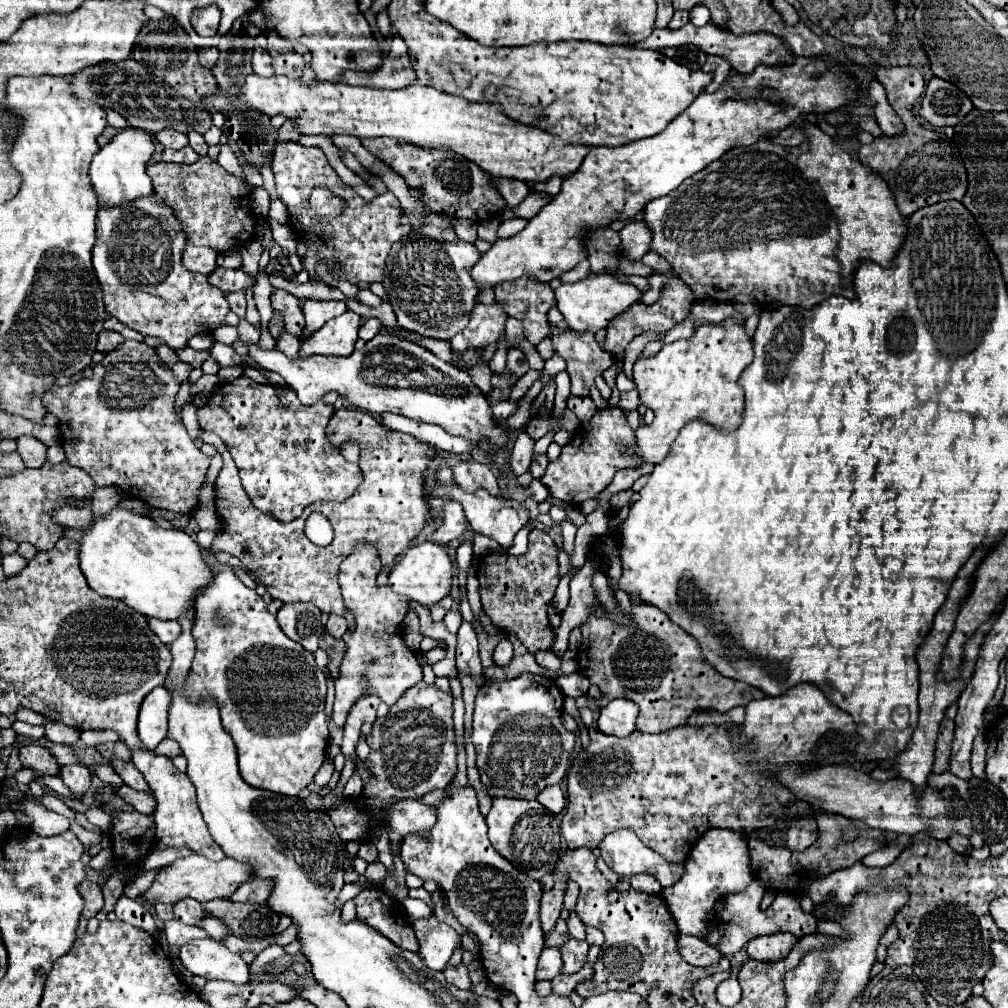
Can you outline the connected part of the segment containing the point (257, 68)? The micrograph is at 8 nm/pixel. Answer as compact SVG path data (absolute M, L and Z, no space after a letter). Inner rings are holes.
M258 48L252 52L254 52L254 56L252 56L254 72L260 76L272 76L274 74L272 72L272 56L266 50L258 50Z

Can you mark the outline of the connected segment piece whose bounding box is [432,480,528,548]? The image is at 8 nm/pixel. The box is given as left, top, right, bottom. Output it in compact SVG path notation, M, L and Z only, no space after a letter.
M436 480L434 488L432 488L432 496L438 498L438 500L456 500L456 502L460 502L464 512L466 512L466 518L468 518L472 530L478 532L478 534L494 538L502 548L510 548L512 540L514 540L514 534L524 524L528 524L528 510L524 506L520 506L520 502L516 502L516 500L500 500L500 498L490 496L488 492L484 492L484 488L478 488L476 492L466 492L466 490L462 490L462 486L456 484L456 480L452 480L452 482Z

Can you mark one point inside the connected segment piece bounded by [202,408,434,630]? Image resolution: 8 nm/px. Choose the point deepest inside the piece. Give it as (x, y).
(388, 509)

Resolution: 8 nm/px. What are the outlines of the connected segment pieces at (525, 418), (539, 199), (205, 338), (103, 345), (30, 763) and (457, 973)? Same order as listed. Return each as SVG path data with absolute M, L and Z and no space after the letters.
M537 379L529 391L526 393L524 397L522 397L517 402L516 411L512 416L507 418L506 422L510 429L520 430L522 429L525 424L527 424L531 419L530 408L531 404L541 392L543 385L540 379Z
M530 192L516 208L512 208L512 212L514 212L514 216L520 216L520 218L530 220L530 218L534 218L534 216L540 212L540 208L542 208L544 204L548 204L550 200L552 200L552 198L548 198L548 196L544 196L544 194Z
M198 334L189 340L188 345L195 350L208 350L213 345L213 339L209 334Z
M102 330L100 334L98 334L98 344L96 344L96 350L98 352L110 352L112 348L118 348L118 344L120 344L120 340L124 340L118 332L110 332L110 330Z
M24 744L20 748L20 762L24 768L38 772L38 776L44 776L44 774L54 776L60 770L60 766L58 766L56 758L50 754L50 750L44 746L38 746L38 744Z
M460 964L460 966L456 966L456 968L446 966L446 968L444 968L444 976L446 976L448 984L454 984L454 986L460 988L460 990L470 990L470 988L472 988L472 982L470 982L470 978L468 978L468 970L466 970L464 964Z

